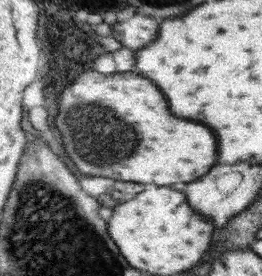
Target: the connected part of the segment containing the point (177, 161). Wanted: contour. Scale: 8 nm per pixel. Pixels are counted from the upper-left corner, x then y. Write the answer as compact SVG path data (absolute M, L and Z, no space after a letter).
M88 70L80 73L73 81L73 84L69 87L65 87L60 97L58 97L58 114L56 116L55 128L58 128L63 137L63 149L67 147L67 151L63 153L69 153L71 159L77 163L78 169L81 169L83 173L89 173L89 175L103 175L103 177L111 177L111 183L119 180L124 182L141 183L145 186L144 191L151 191L151 189L157 189L157 187L167 187L167 189L173 189L176 191L176 183L189 183L189 181L195 181L199 179L201 175L205 175L211 165L215 163L217 159L217 141L215 141L215 135L211 133L211 129L207 129L205 125L201 123L193 123L193 121L187 121L187 119L177 119L169 113L169 105L165 101L165 97L161 95L161 91L157 89L157 85L153 85L149 79L145 77L139 77L137 73L117 72L113 74L100 73L97 70Z

